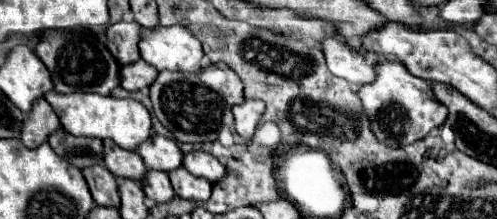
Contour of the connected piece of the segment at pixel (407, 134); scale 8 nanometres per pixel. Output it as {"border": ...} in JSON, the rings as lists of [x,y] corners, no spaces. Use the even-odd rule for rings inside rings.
{"border":[[[382,61],[382,63],[378,63],[374,69],[376,69],[376,79],[374,79],[372,83],[362,85],[356,95],[358,95],[360,101],[362,101],[364,113],[366,113],[366,117],[370,119],[370,129],[372,129],[372,133],[376,135],[378,141],[382,141],[382,143],[388,145],[388,147],[406,147],[406,145],[410,145],[410,143],[414,143],[414,141],[426,137],[432,127],[440,127],[440,125],[444,123],[448,111],[446,111],[446,107],[434,97],[432,87],[430,87],[428,81],[410,75],[410,73],[406,71],[406,67],[402,67],[402,63],[398,63],[398,61]]]}

